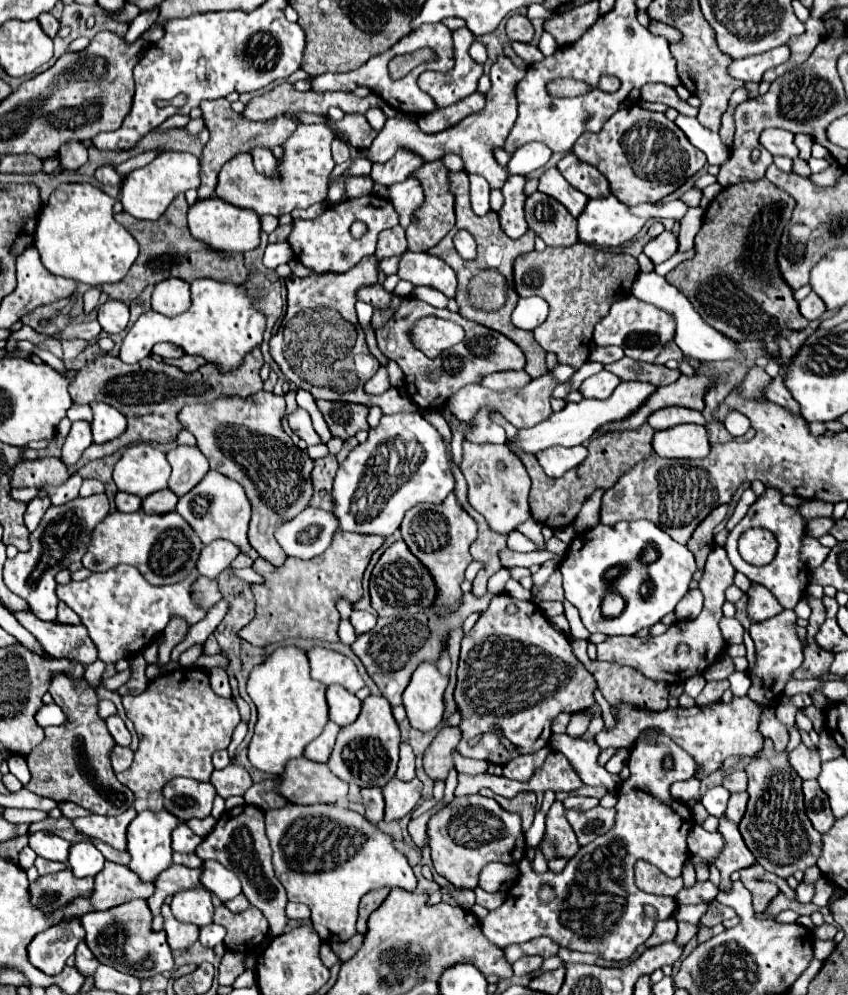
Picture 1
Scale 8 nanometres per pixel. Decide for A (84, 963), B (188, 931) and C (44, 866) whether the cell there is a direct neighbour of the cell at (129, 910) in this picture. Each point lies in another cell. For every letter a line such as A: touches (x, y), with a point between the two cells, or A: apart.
A: touches (92, 952)
B: touches (167, 940)
C: apart

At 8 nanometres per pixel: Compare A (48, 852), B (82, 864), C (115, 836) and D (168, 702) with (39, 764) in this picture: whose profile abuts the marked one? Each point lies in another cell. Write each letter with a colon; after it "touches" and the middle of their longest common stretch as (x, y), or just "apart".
A: apart
B: apart
C: touches (113, 814)
D: touches (126, 786)

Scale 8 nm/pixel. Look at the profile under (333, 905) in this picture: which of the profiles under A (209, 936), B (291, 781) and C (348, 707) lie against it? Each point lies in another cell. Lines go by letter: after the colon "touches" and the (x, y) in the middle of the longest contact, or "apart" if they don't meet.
A: apart
B: touches (314, 803)
C: apart

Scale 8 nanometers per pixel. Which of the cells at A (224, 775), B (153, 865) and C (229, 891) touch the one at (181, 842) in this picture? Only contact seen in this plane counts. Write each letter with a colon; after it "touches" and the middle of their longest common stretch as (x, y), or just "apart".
A: apart
B: touches (171, 837)
C: apart

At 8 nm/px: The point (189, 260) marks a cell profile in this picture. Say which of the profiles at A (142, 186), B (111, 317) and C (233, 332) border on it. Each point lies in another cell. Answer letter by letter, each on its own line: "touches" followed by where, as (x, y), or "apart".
A: touches (153, 219)
B: touches (118, 300)
C: touches (216, 280)

